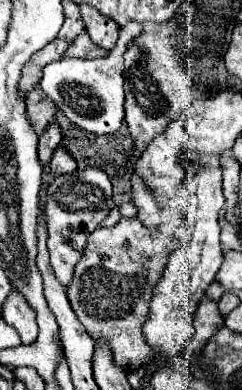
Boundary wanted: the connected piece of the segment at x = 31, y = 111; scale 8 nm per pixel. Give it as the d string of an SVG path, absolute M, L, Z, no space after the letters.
M39 86L27 96L27 118L35 134L43 134L45 128L53 122L55 116L55 104L39 90Z

